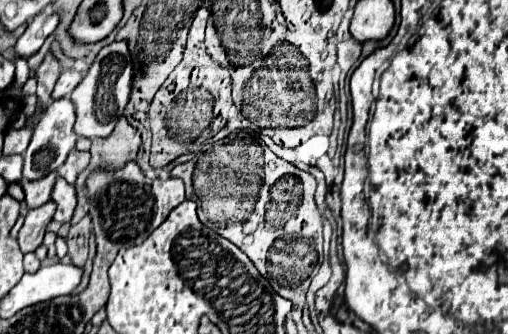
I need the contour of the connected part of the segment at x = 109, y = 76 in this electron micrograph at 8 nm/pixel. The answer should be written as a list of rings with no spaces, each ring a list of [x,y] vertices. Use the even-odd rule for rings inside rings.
[[[114,40],[112,44],[104,46],[98,52],[98,56],[96,56],[94,64],[90,66],[88,74],[84,76],[84,80],[82,80],[82,76],[84,74],[78,72],[78,70],[64,70],[58,78],[58,82],[56,82],[52,98],[60,98],[60,96],[70,96],[72,98],[72,102],[76,106],[74,132],[78,136],[106,138],[114,130],[116,120],[124,114],[124,108],[130,102],[132,84],[134,84],[134,78],[136,78],[132,54],[128,50],[128,40]]]

